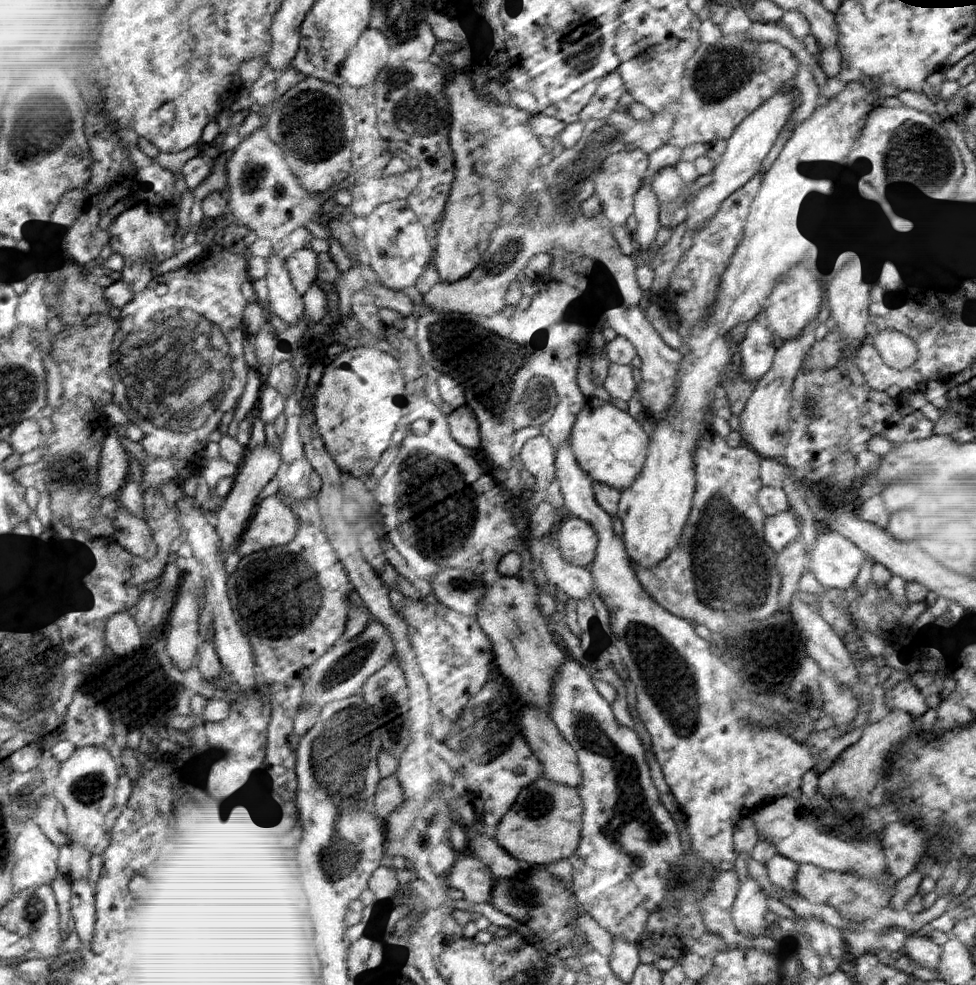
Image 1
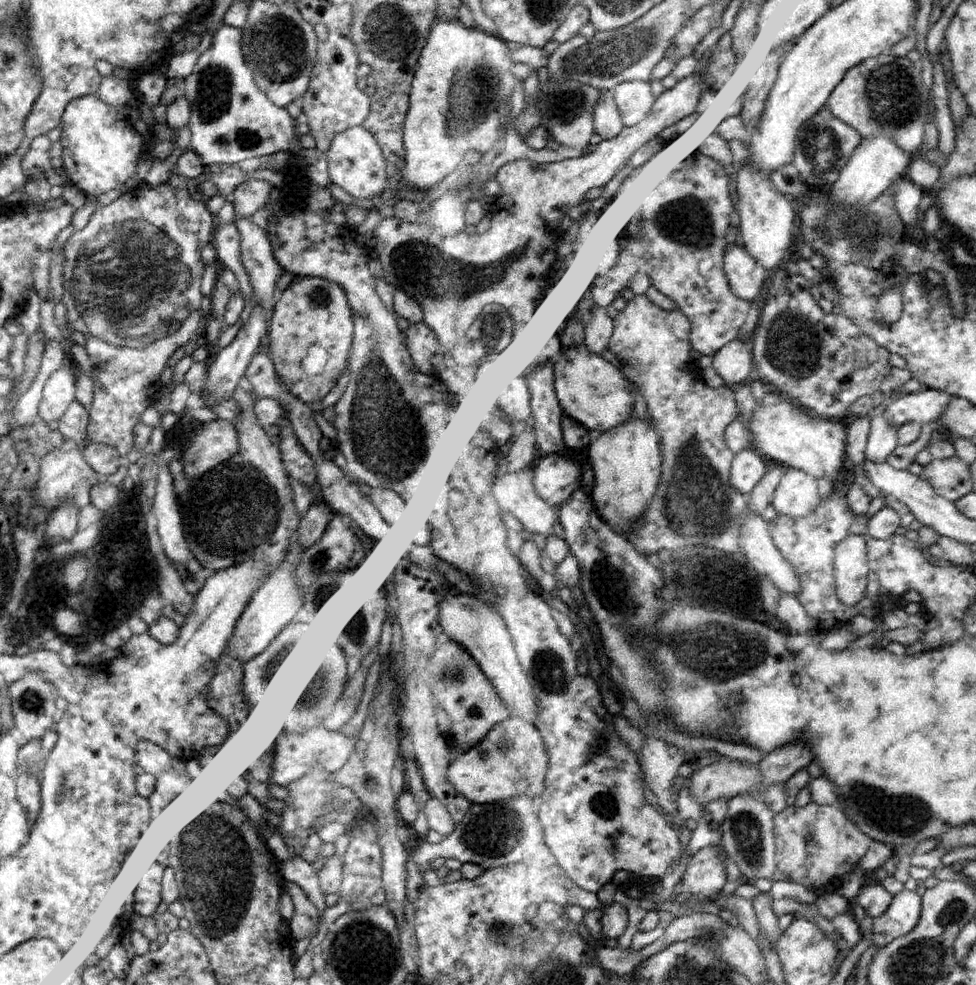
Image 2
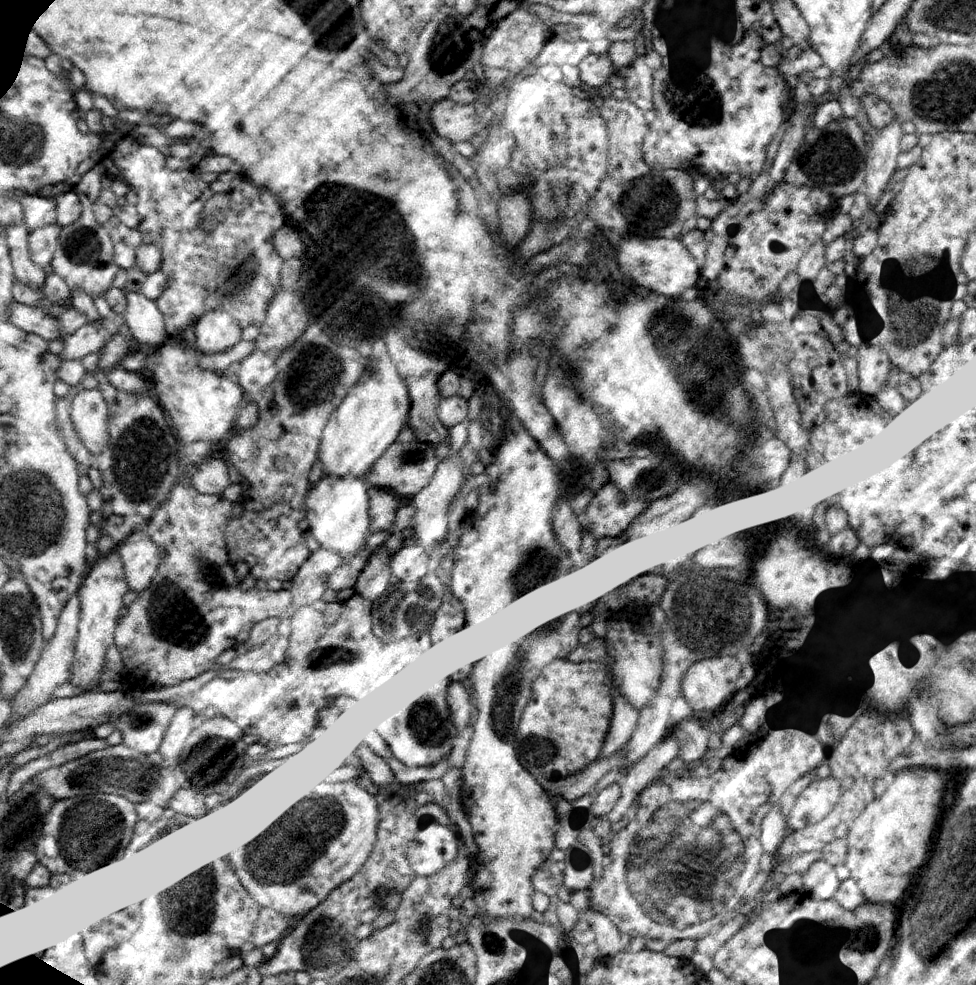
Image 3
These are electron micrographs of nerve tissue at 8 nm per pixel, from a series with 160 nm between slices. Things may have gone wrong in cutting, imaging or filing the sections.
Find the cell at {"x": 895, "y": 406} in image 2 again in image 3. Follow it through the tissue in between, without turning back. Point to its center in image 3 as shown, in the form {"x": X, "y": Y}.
{"x": 30, "y": 320}

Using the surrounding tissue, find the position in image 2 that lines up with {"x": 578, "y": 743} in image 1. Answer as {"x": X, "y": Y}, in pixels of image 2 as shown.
{"x": 545, "y": 684}

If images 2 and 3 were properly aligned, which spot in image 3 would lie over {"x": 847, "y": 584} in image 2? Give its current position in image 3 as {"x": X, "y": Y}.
{"x": 224, "y": 214}

